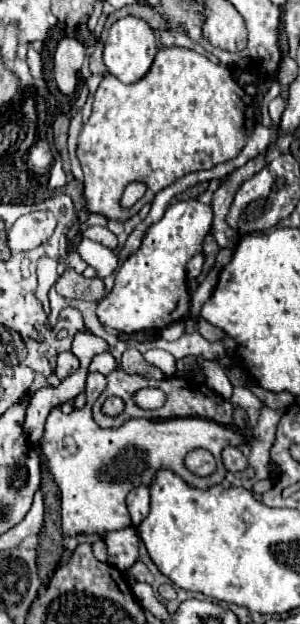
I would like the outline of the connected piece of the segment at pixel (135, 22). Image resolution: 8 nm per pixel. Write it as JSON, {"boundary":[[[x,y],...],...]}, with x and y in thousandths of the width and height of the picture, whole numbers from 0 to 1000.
{"boundary":[[[423,26],[423,29],[390,32],[390,35],[363,45],[357,64],[350,64],[350,74],[343,74],[343,99],[350,99],[357,112],[363,112],[377,122],[390,122],[410,135],[443,135],[443,131],[470,128],[470,125],[497,115],[517,87],[523,87],[517,58],[510,58],[503,42],[497,42],[483,32]]]}

